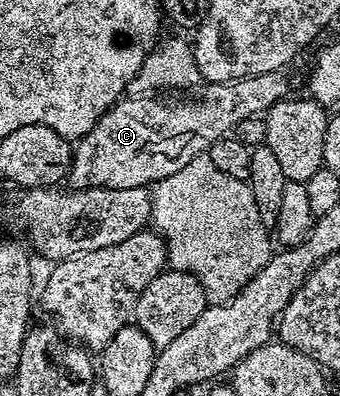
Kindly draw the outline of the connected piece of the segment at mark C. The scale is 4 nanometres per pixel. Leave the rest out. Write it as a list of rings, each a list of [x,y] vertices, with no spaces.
[[[283,70],[265,72],[261,76],[249,76],[236,82],[212,82],[204,85],[203,99],[200,102],[167,103],[163,96],[124,96],[110,106],[89,128],[85,137],[74,143],[71,151],[71,173],[69,182],[76,190],[88,190],[94,186],[105,188],[137,188],[150,187],[165,180],[165,176],[173,176],[173,172],[181,172],[189,160],[204,157],[211,145],[218,138],[226,138],[232,133],[234,126],[247,122],[250,118],[266,115],[277,102],[288,97],[287,78]]]

